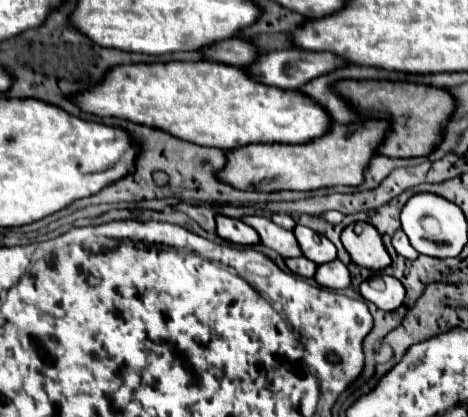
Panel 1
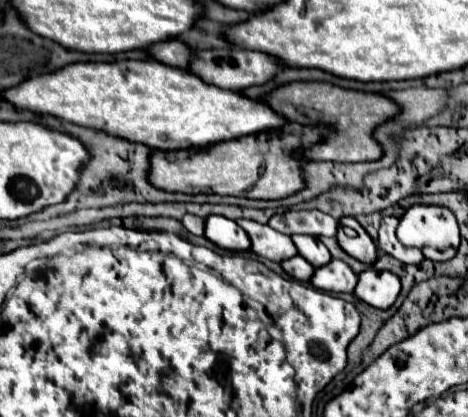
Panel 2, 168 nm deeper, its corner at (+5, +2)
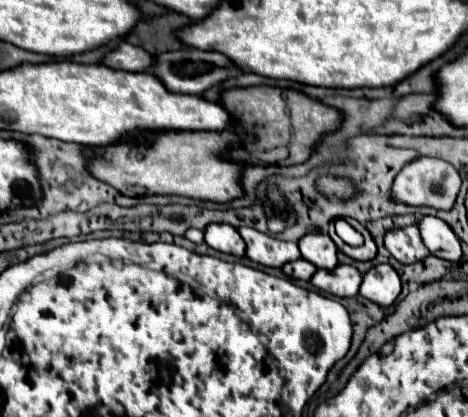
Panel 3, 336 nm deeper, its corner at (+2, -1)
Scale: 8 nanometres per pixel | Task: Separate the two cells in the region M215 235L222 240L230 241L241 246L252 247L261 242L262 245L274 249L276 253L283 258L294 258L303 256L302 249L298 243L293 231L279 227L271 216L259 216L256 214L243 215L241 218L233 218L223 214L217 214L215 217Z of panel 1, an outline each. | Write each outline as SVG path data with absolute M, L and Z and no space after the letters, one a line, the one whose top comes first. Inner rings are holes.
M223 214L215 217L215 235L222 240L241 246L252 247L260 242L259 235L253 227L243 223L241 218L233 218Z
M249 214L243 215L241 220L257 231L262 245L272 250L274 249L281 257L294 258L303 256L302 249L293 231L276 225L271 216Z

